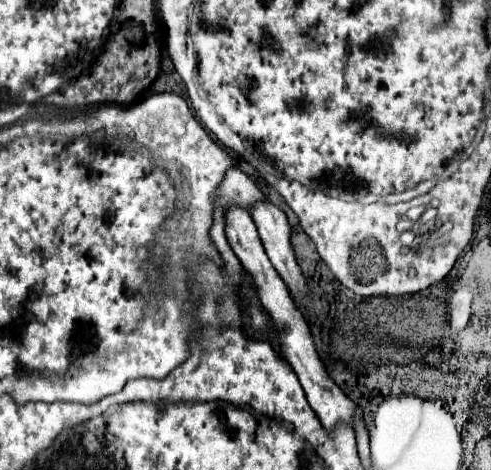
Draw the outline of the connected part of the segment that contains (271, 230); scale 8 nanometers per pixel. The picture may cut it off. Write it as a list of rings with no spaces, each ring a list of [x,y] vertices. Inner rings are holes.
[[[263,201],[251,209],[251,217],[259,229],[259,237],[263,241],[263,247],[265,247],[265,253],[271,265],[281,275],[281,279],[287,283],[293,299],[297,303],[305,303],[307,293],[309,293],[307,279],[295,259],[295,253],[289,241],[291,229],[289,229],[285,213],[273,203]]]

